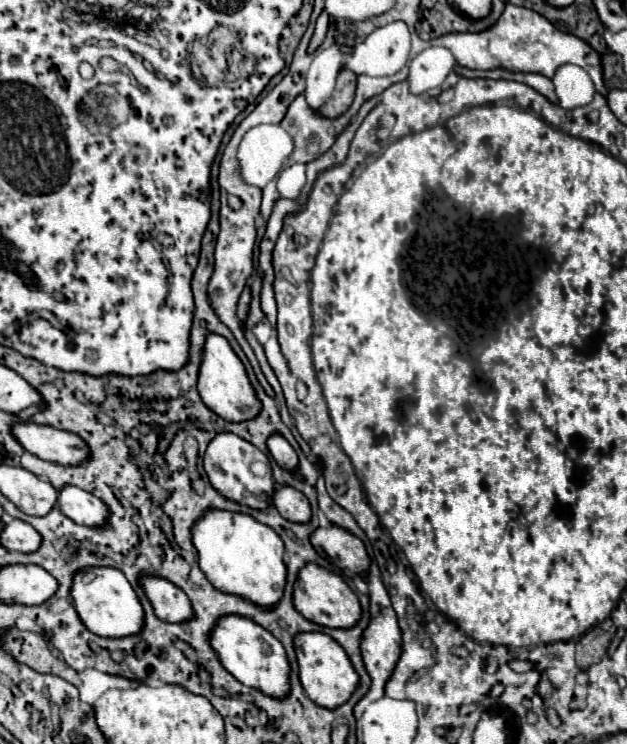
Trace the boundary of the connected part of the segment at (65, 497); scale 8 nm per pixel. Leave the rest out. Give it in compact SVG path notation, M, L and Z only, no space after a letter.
M65 486L59 492L59 508L65 516L69 516L73 522L91 526L91 528L103 528L109 518L109 506L105 506L97 496L75 488Z

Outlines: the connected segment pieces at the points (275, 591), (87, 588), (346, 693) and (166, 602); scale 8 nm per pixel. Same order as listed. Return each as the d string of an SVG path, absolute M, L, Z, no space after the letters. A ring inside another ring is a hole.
M209 510L193 526L193 544L199 552L203 574L217 590L247 598L263 608L271 608L283 598L287 584L287 566L283 562L285 546L279 534L269 526L247 514Z
M85 568L77 572L71 586L71 598L83 624L97 636L125 638L139 634L143 628L143 606L125 574L117 568Z
M323 632L297 634L295 652L299 660L299 678L303 690L317 706L327 706L327 710L333 710L335 706L341 706L343 702L347 702L347 698L351 698L359 684L359 674L351 666L351 660L347 658L345 650L331 636Z
M143 576L141 586L151 600L155 614L165 622L187 622L193 618L193 608L187 594L165 578Z

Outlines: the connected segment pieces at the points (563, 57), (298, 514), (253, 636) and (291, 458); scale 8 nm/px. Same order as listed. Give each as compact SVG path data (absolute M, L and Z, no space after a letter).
M507 4L501 18L485 32L479 34L445 34L433 40L421 40L415 32L411 34L413 46L411 54L415 50L425 50L427 46L445 46L453 52L455 60L463 68L473 70L493 70L493 68L505 68L509 72L537 72L543 76L553 76L553 72L561 64L587 64L587 56L579 54L579 38L559 32L547 18L541 14Z
M281 486L273 494L273 506L279 514L291 522L309 522L311 520L311 504L309 500L291 486Z
M243 616L221 618L213 630L211 646L219 654L221 664L241 684L245 684L249 688L257 688L271 698L285 698L291 692L291 686L289 686L291 666L289 666L285 648L281 646L281 642L271 632L267 632L265 628L261 628L253 620L243 618Z
M273 434L273 436L267 440L267 446L269 446L271 456L275 458L275 462L277 462L283 470L287 470L287 472L297 470L297 466L299 466L299 458L297 458L295 450L291 448L291 444L289 444L283 436Z

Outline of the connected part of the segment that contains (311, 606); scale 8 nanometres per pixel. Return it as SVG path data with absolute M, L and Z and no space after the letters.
M307 564L295 582L293 588L293 602L299 614L303 614L307 620L319 624L319 626L331 626L331 628L353 628L361 618L361 604L355 596L355 592L343 582L341 576L317 566Z

